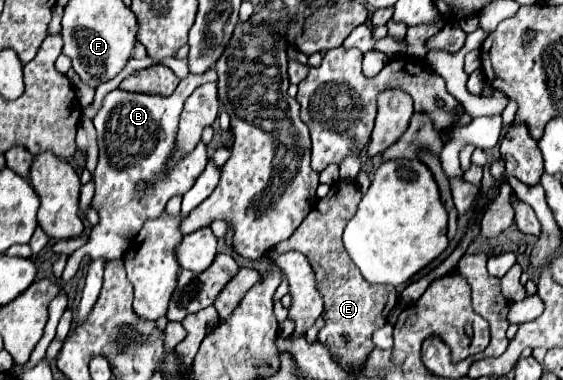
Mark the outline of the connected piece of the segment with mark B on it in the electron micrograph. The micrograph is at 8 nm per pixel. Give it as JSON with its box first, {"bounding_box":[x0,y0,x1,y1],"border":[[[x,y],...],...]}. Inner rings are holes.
{"bounding_box":[80,68,217,260],"border":[[[211,68],[204,74],[189,74],[180,80],[174,94],[168,98],[164,96],[150,96],[150,94],[136,94],[124,92],[120,88],[108,92],[102,100],[102,108],[94,116],[94,128],[98,132],[98,146],[100,156],[94,170],[96,194],[92,206],[100,214],[100,224],[92,228],[90,240],[86,246],[80,248],[82,258],[108,258],[116,260],[124,256],[124,248],[128,248],[130,240],[136,232],[140,232],[142,224],[148,218],[160,216],[166,202],[176,194],[186,194],[196,178],[204,172],[208,164],[206,144],[196,144],[196,148],[184,156],[174,166],[168,164],[170,154],[176,146],[176,132],[180,112],[184,108],[184,100],[202,84],[217,80],[216,71]],[[140,182],[148,182],[146,190],[138,190]]]}

